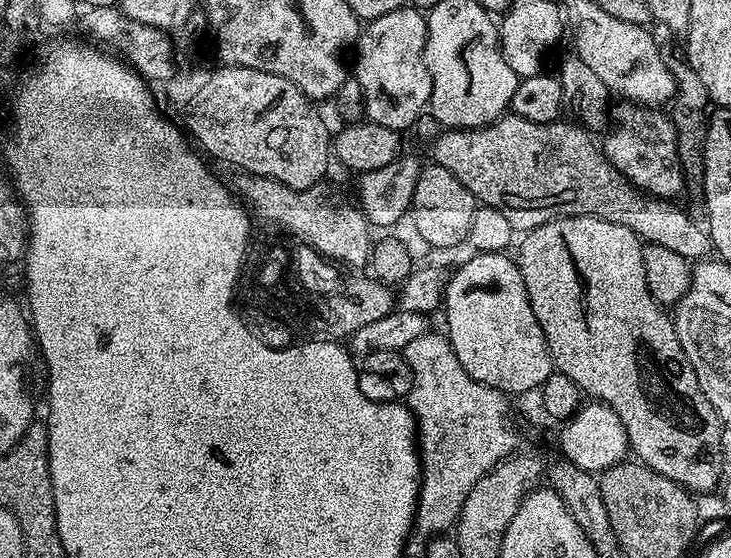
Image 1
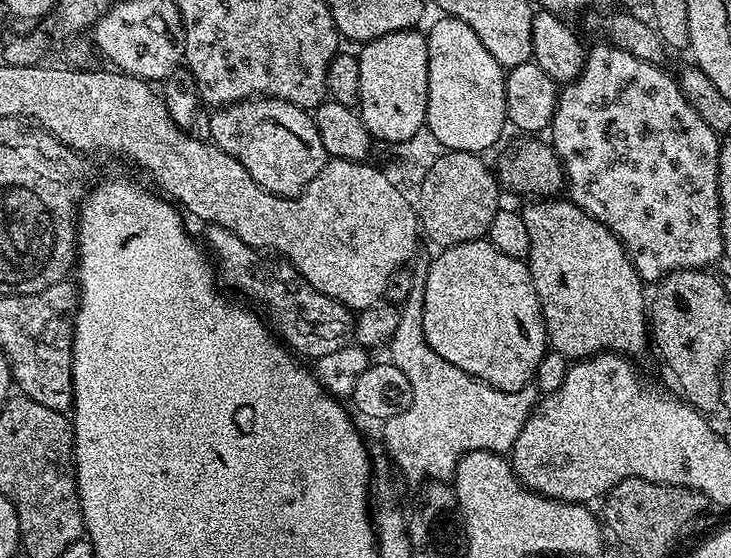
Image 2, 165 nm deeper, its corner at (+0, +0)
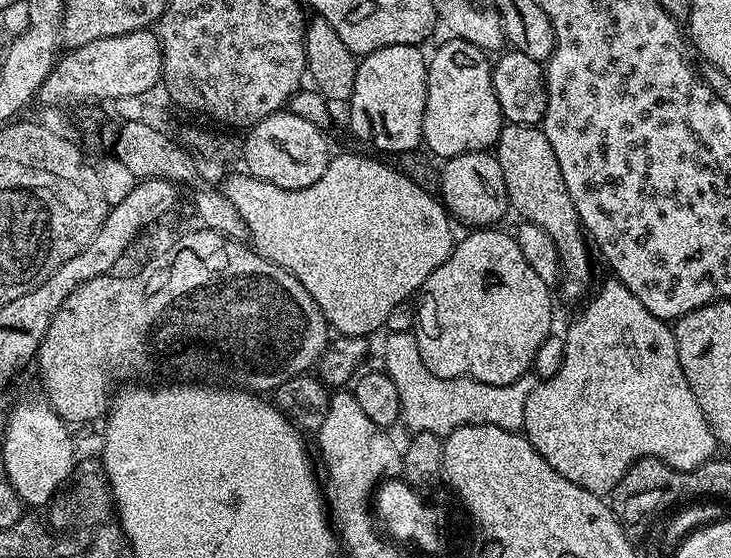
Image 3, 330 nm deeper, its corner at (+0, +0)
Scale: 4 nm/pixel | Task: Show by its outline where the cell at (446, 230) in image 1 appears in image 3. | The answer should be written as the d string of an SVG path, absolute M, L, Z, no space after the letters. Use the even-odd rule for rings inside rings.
M491 151L487 152L467 152L461 156L449 156L443 161L444 169L440 172L440 192L439 199L445 208L457 221L464 224L472 224L476 228L487 228L499 225L500 219L504 216L504 211L509 211L508 195L506 194L506 178L502 178L502 166L498 166L495 155Z

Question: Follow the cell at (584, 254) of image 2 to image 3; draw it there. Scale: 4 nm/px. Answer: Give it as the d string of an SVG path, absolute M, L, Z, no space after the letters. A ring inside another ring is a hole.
M505 123L500 129L494 155L498 166L502 166L502 178L506 178L506 194L511 211L524 216L520 218L527 223L542 226L542 230L554 238L554 246L558 246L559 291L564 291L568 300L579 301L587 297L593 287L592 260L588 257L590 244L578 218L578 210L574 210L574 202L570 202L570 190L566 190L566 182L562 182L562 170L558 170L554 146L550 146L550 138L546 138L543 127Z

